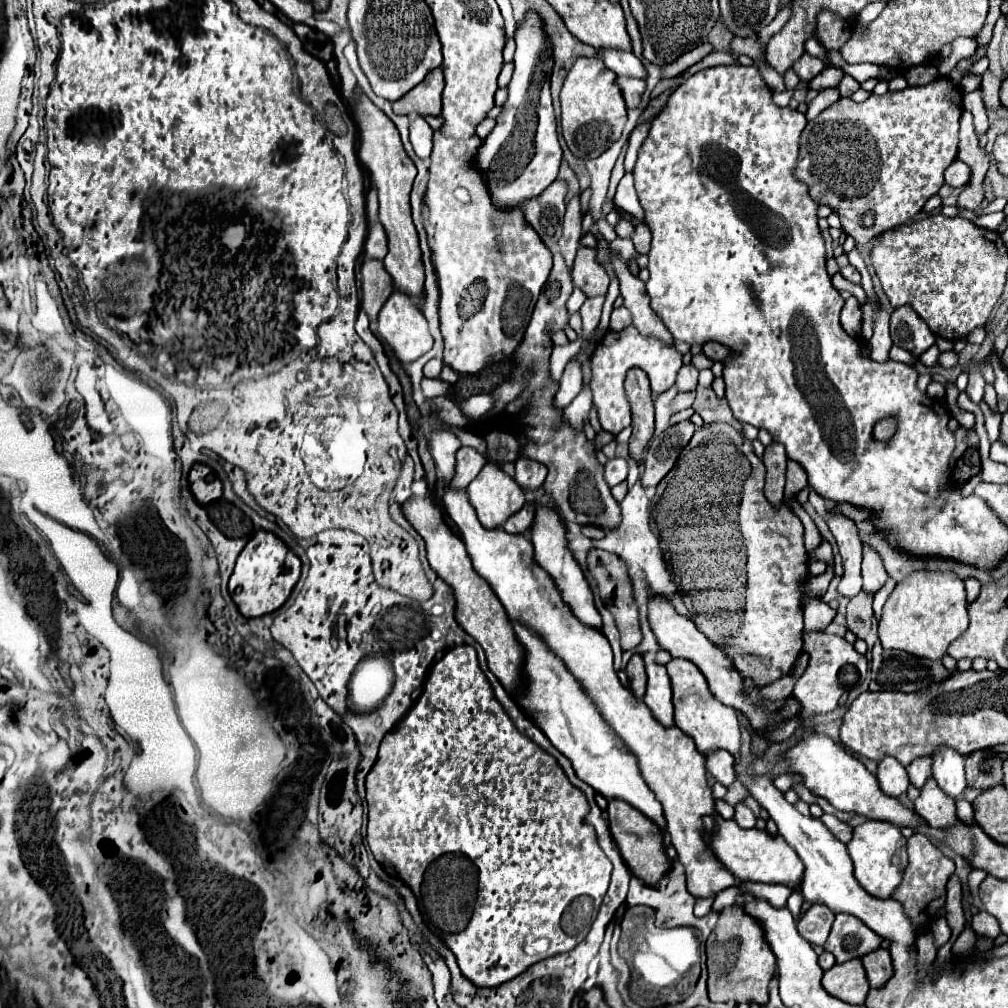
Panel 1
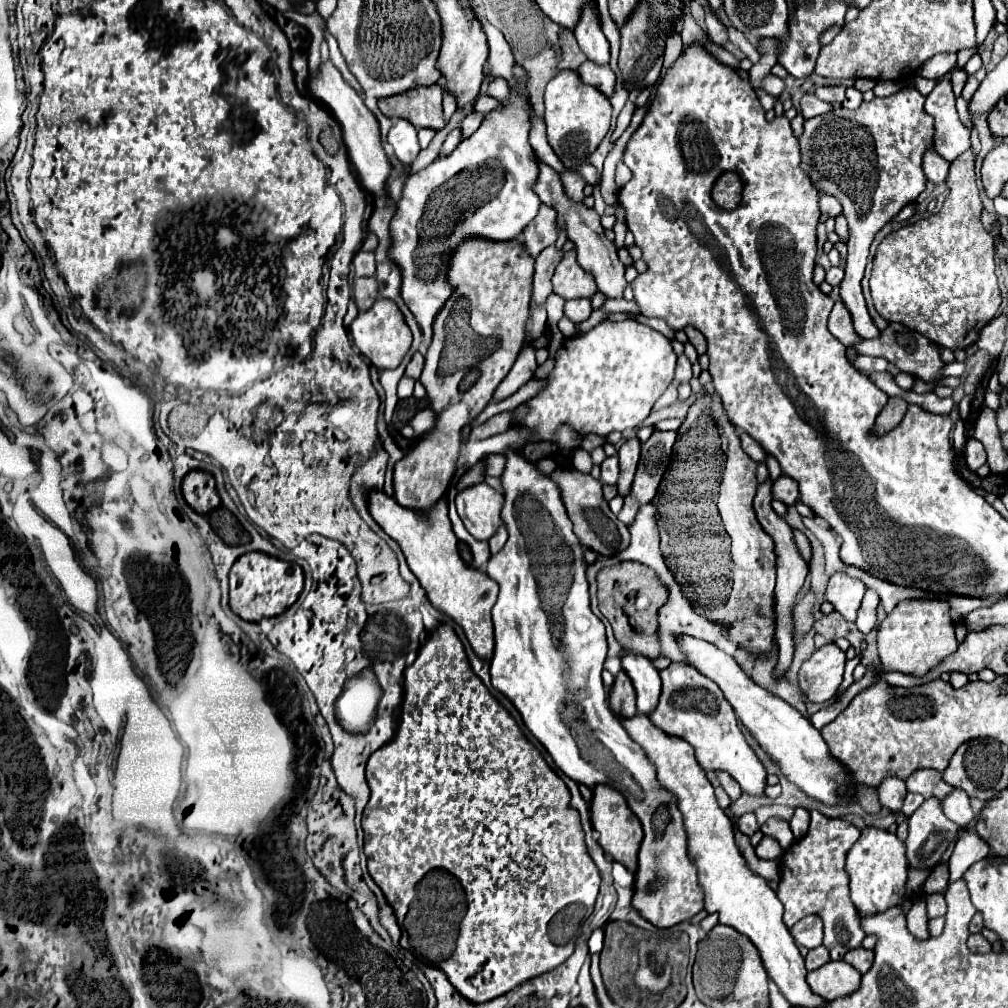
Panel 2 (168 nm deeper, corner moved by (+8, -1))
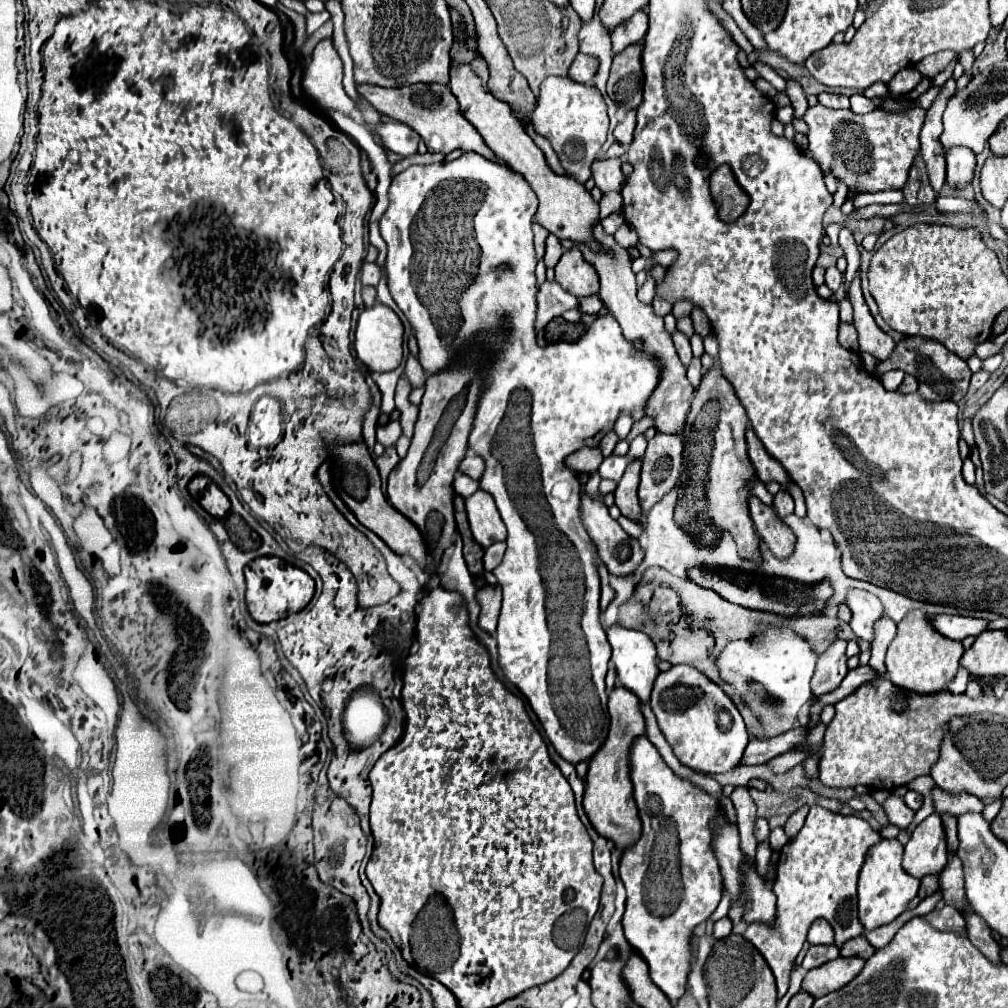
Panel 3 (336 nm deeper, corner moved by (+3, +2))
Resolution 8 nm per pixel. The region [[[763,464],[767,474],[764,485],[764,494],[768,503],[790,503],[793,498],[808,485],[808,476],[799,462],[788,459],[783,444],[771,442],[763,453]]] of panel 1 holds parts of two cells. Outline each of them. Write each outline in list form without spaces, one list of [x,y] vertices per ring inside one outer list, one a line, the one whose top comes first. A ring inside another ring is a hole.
[[[771,442],[763,453],[763,464],[767,474],[764,485],[764,494],[768,503],[780,504],[784,501],[786,484],[786,464],[788,456],[783,444]]]
[[[788,459],[786,464],[786,484],[784,501],[790,503],[790,498],[793,498],[808,485],[808,476],[803,467],[800,467],[799,462]]]

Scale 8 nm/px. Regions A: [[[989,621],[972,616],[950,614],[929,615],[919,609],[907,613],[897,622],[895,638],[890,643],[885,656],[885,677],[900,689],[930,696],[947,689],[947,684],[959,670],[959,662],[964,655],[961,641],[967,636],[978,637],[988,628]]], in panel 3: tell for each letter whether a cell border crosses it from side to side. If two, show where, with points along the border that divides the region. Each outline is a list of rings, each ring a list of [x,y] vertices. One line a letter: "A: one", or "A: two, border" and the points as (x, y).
A: two, border (931, 615), (928, 620), (942, 636), (960, 641)

